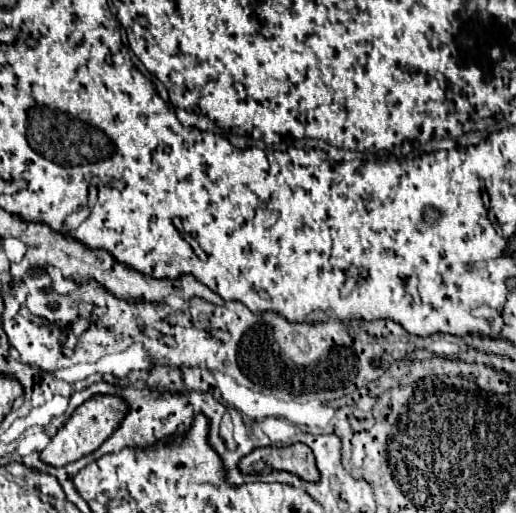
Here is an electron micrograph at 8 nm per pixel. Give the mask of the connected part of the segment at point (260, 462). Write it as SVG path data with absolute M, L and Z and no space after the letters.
M293 444L285 448L257 448L251 454L247 454L239 462L239 466L243 474L269 474L275 470L285 470L297 474L301 480L307 482L315 482L319 478L313 452L305 444Z

